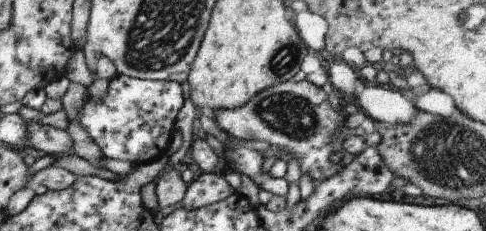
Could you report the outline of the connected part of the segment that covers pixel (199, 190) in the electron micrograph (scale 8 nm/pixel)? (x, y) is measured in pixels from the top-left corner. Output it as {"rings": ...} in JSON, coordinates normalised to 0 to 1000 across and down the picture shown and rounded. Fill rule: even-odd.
{"rings":[[[467,740],[457,749],[420,749],[389,805],[387,844],[368,905],[412,905],[412,896],[434,892],[440,879],[461,870],[488,823],[465,784]]]}

